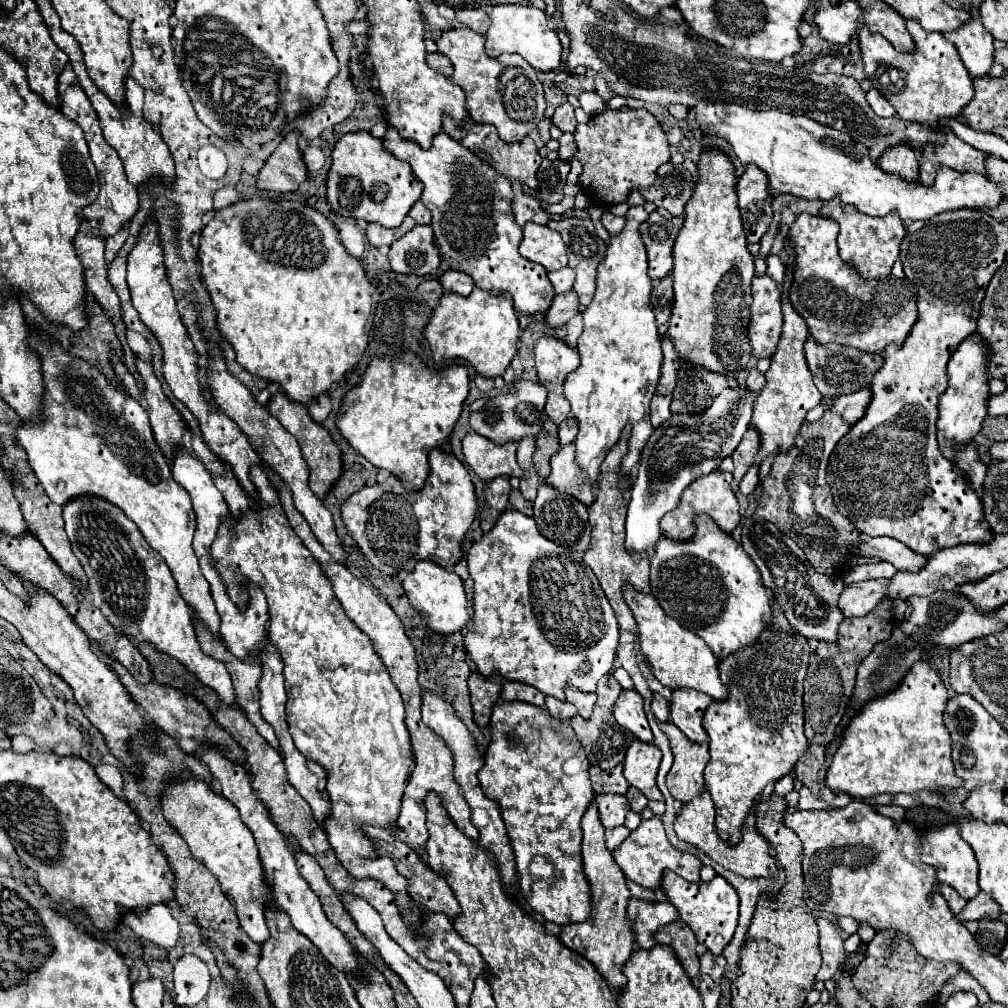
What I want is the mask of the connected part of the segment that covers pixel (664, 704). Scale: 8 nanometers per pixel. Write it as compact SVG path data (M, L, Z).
M659 693L653 695L651 709L653 709L653 715L655 715L659 721L669 721L669 717L671 717L671 713L669 713L669 701L667 701L663 695L659 695Z

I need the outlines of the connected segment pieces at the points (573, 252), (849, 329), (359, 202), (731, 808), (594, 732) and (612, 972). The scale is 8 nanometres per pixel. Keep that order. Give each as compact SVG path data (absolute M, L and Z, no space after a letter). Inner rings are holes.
M561 219L551 221L549 227L559 231L563 241L569 241L569 267L577 273L573 289L579 297L579 313L583 313L593 299L597 267L605 257L607 245L597 237L591 219Z
M801 213L797 215L795 223L789 227L787 241L791 243L795 251L795 271L793 271L793 285L789 289L789 299L793 309L805 319L809 335L817 343L839 343L847 347L861 349L865 353L881 353L887 345L903 345L905 339L911 333L913 323L917 321L917 287L907 278L904 281L889 275L887 279L875 279L875 281L861 281L847 263L839 259L837 253L837 233L839 225L833 219L825 219L821 215L809 215Z
M355 131L343 135L333 147L333 165L327 175L327 201L331 209L343 217L365 219L367 223L379 223L383 227L399 227L421 197L423 183L413 175L409 163L395 159L381 147L381 139L369 131Z
M771 601L771 607L775 623L769 627L769 631L763 631L759 643L755 643L755 647L747 647L747 651L739 651L739 655L729 655L729 659L719 661L721 679L729 689L729 697L725 701L711 703L703 719L711 751L711 761L705 767L705 787L715 803L717 835L731 847L741 841L745 817L751 813L763 789L769 783L777 783L781 777L793 773L799 757L809 749L809 741L803 731L803 679L811 655L809 643L807 639L799 639L799 635L795 635L775 601Z
M605 675L605 677L601 679L601 683L597 685L597 703L595 703L593 715L591 715L587 721L581 719L579 715L575 715L575 717L571 719L571 727L575 729L575 733L577 733L577 737L579 737L581 745L583 745L583 749L585 749L585 753L587 753L589 763L591 763L591 765L599 765L599 767L603 767L603 769L611 769L611 767L617 767L619 763L623 763L625 751L627 751L627 747L631 745L631 741L635 739L627 729L619 727L619 723L617 723L615 717L613 717L613 705L615 705L615 701L617 701L619 693L621 693L621 685L615 681L615 677L613 677L613 675Z
M593 801L581 821L583 827L583 867L585 875L591 883L591 895L593 895L593 913L585 923L579 925L565 925L561 929L559 939L585 959L589 959L597 971L603 975L603 979L609 983L613 991L619 991L623 983L627 983L623 975L623 967L633 951L633 927L631 919L627 919L627 905L631 899L627 879L623 871L619 871L619 865L613 859L613 853L605 845L605 827L599 819L597 803Z

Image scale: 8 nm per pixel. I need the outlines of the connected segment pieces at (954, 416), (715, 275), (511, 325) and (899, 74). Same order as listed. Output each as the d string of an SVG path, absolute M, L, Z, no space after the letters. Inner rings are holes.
M967 337L957 351L949 359L947 377L949 385L945 393L939 397L939 421L937 421L937 439L943 455L947 459L955 459L957 451L971 443L975 435L981 429L983 419L987 417L987 399L989 399L989 387L987 387L987 349L983 347L983 341L979 337Z
M711 149L701 155L699 185L695 185L693 197L685 207L685 223L673 247L675 265L671 277L675 289L675 303L667 329L667 337L671 339L675 353L681 361L691 363L695 367L705 367L721 375L729 375L731 379L735 379L741 369L749 367L753 355L747 327L751 315L751 279L755 277L753 257L747 251L747 239L737 209L735 183L737 183L735 167L725 153Z
M473 289L467 297L445 293L425 327L425 337L435 361L465 359L479 375L493 379L501 377L515 357L519 331L521 327L517 321L517 311L511 303L511 295L503 291Z
M907 21L907 29L917 45L915 53L897 53L883 35L871 33L867 27L859 31L865 75L873 87L895 107L901 119L939 129L943 119L957 117L973 99L973 81L971 75L967 75L955 45L949 43L941 33L923 31L915 21Z

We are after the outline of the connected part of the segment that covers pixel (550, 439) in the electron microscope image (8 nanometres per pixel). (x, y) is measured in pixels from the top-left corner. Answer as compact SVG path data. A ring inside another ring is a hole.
M547 421L539 435L535 437L535 443L537 443L537 449L533 453L533 467L535 471L541 475L541 477L547 477L549 475L549 459L551 455L555 455L559 451L559 441L557 441L557 425Z

